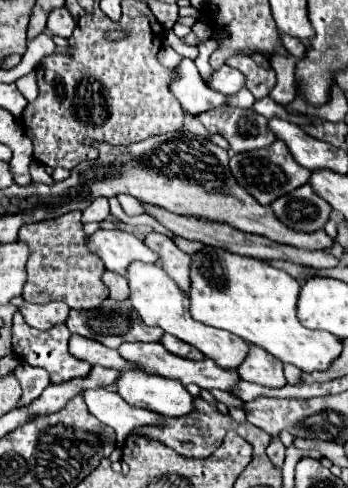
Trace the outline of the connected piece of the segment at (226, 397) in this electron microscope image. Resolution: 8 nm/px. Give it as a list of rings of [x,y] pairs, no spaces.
[[[213,389],[211,390],[211,394],[213,394],[213,398],[215,398],[217,402],[225,404],[227,408],[231,408],[231,406],[239,406],[239,408],[243,408],[243,406],[245,406],[245,402],[243,402],[241,398],[237,398],[235,394],[231,394],[231,392],[223,392],[223,390]]]

